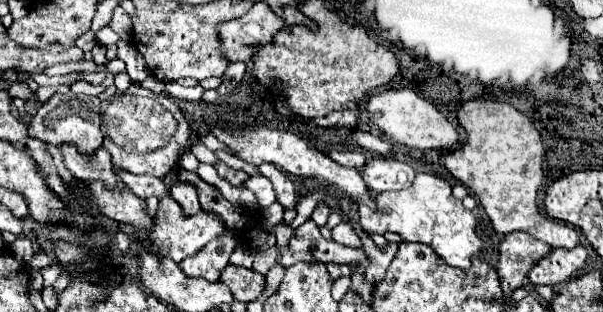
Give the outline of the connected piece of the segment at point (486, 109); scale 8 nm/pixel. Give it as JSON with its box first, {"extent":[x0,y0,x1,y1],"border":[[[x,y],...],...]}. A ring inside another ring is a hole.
{"extent":[445,99,579,249],"border":[[[473,99],[461,105],[457,121],[467,137],[463,145],[451,151],[445,159],[445,169],[483,205],[497,233],[529,231],[529,235],[545,241],[551,247],[573,249],[579,243],[579,233],[547,215],[541,215],[535,199],[543,181],[543,141],[533,123],[509,103]]]}

